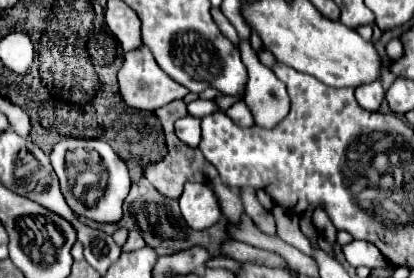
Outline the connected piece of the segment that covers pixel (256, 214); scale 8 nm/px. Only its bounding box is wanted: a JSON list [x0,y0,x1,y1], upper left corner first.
[241,188,275,236]

